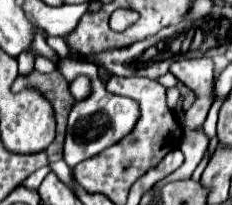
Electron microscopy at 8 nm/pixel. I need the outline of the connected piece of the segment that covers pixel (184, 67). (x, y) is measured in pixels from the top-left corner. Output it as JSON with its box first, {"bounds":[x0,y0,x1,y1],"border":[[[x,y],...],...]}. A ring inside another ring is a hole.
{"bounds":[170,59,216,129],"border":[[[190,59],[190,61],[176,61],[170,67],[170,73],[178,77],[188,89],[194,91],[196,101],[186,111],[184,125],[188,129],[196,129],[204,123],[208,109],[216,99],[216,83],[214,83],[214,63],[212,59]]]}

